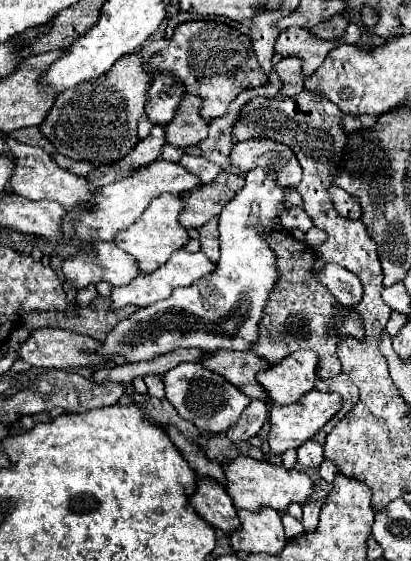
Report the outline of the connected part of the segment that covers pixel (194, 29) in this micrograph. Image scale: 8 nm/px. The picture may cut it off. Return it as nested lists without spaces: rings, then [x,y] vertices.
[[[214,19],[180,23],[174,29],[170,45],[164,51],[154,53],[148,59],[148,67],[150,71],[156,73],[170,71],[170,75],[174,75],[174,79],[178,79],[178,83],[186,87],[186,93],[198,95],[204,101],[200,115],[206,121],[224,115],[230,101],[242,89],[264,85],[268,79],[256,61],[250,39],[240,31],[236,31],[234,27]]]

